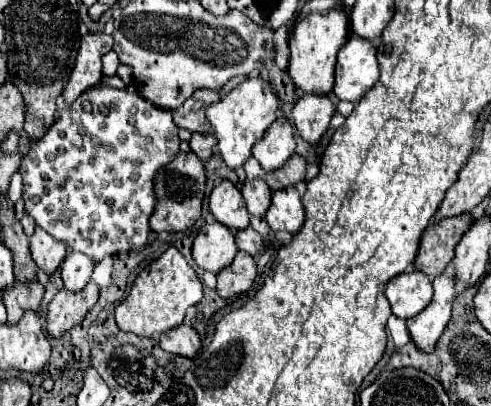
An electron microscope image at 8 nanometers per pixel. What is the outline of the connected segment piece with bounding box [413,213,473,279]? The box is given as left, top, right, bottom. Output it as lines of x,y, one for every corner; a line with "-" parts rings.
465,213
431,223
425,229
425,235
421,237
413,269
425,273
429,279
441,275
441,271
445,271
445,267
453,261
455,245
461,239
461,235
469,229
471,221
473,221
471,213

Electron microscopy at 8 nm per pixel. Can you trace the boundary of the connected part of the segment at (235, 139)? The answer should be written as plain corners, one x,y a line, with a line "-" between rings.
249,75
243,83
239,83
233,91
229,91
223,99
207,107
205,113
217,137
217,151
221,153
221,157
225,159
229,167
235,169
251,157
251,147
263,137
269,125
277,119
277,109
279,109
277,91
261,75

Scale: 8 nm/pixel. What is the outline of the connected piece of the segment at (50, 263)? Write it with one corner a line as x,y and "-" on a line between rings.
35,229
33,237
29,241
31,241
33,261
47,277
51,277
59,269
59,265
63,263
65,255
67,255
65,243
53,239
47,231
41,231
41,229

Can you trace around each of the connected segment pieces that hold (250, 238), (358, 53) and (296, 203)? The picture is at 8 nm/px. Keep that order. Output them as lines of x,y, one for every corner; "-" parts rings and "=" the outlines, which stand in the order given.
251,227
237,231
235,241
237,241
237,247
239,247
241,251
249,253
251,257
259,257
259,255
263,253
263,241
261,241
261,235
259,235
257,231
253,231
=
351,35
349,43
341,47
337,55
337,65
335,65
335,85
333,85
333,95
339,101
351,101
357,103
367,91
373,89
373,85
379,81
379,63
375,59
375,43
361,39
357,35
=
295,187
273,193
273,203
265,213
265,221
273,231
289,231
295,235
305,223
305,207

